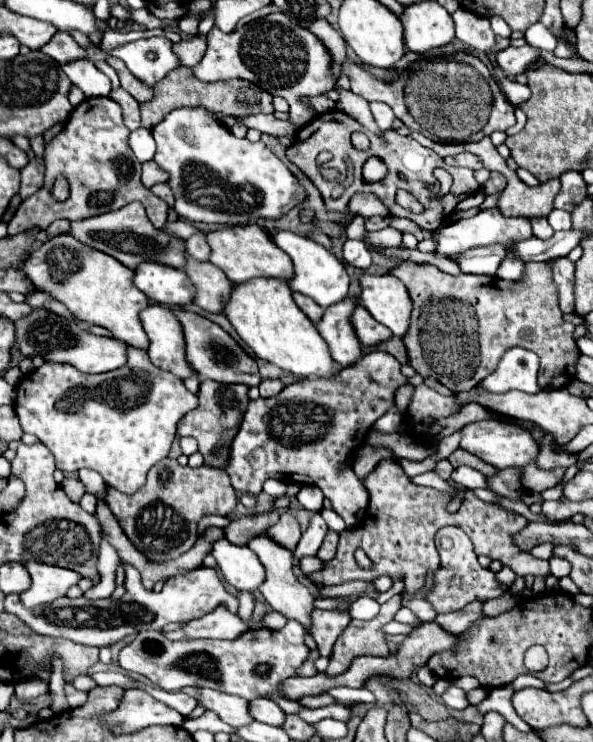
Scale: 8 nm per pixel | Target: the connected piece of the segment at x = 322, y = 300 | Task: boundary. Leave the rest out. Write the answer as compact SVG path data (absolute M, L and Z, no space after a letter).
M292 231L276 233L274 235L274 243L284 253L288 253L288 257L294 263L294 277L288 281L288 287L292 291L298 291L302 295L312 297L324 309L334 305L334 303L340 303L348 295L350 279L348 279L348 273L346 273L344 265L328 249L324 249L320 243L316 243L316 241L308 239L308 237L300 237L300 235L292 233Z

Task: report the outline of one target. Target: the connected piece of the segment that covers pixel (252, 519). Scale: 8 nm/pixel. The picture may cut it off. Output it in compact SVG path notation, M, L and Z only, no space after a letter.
M264 513L264 515L246 515L234 519L226 529L226 539L234 545L246 545L252 537L266 533L272 525L276 525L278 513Z

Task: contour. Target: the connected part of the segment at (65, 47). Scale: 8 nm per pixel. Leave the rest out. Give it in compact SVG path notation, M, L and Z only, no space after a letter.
M56 33L56 37L52 37L52 41L48 41L48 45L44 45L42 51L62 65L88 57L88 53L68 33Z

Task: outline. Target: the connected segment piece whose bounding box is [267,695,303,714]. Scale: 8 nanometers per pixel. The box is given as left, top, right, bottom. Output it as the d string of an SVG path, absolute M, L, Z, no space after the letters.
M270 695L267 698L276 702L286 714L297 714L301 709L303 709L303 706L301 706L298 701L289 700L276 695Z

